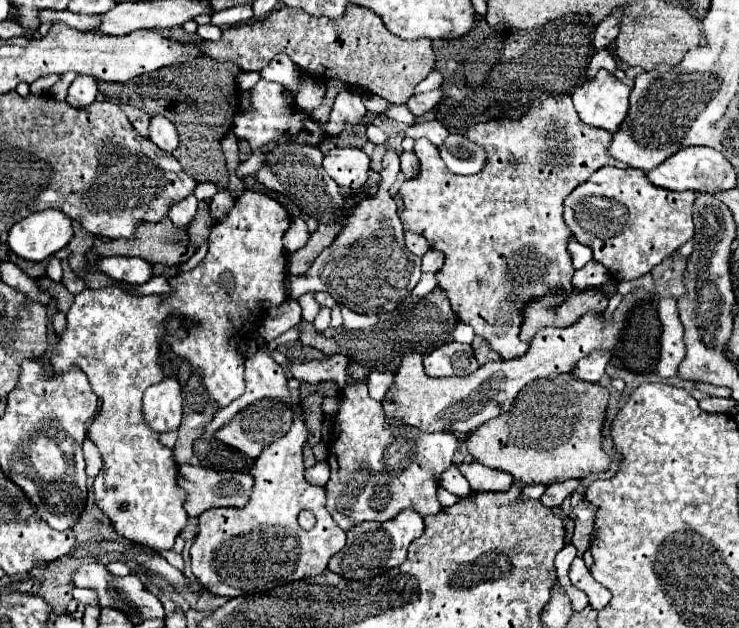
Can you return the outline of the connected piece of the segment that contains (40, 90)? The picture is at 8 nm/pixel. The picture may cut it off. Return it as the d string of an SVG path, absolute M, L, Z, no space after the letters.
M43 76L43 78L35 80L35 82L31 84L31 94L37 94L37 96L47 94L47 92L49 92L49 88L51 88L57 80L59 80L59 78L53 78L53 76Z

